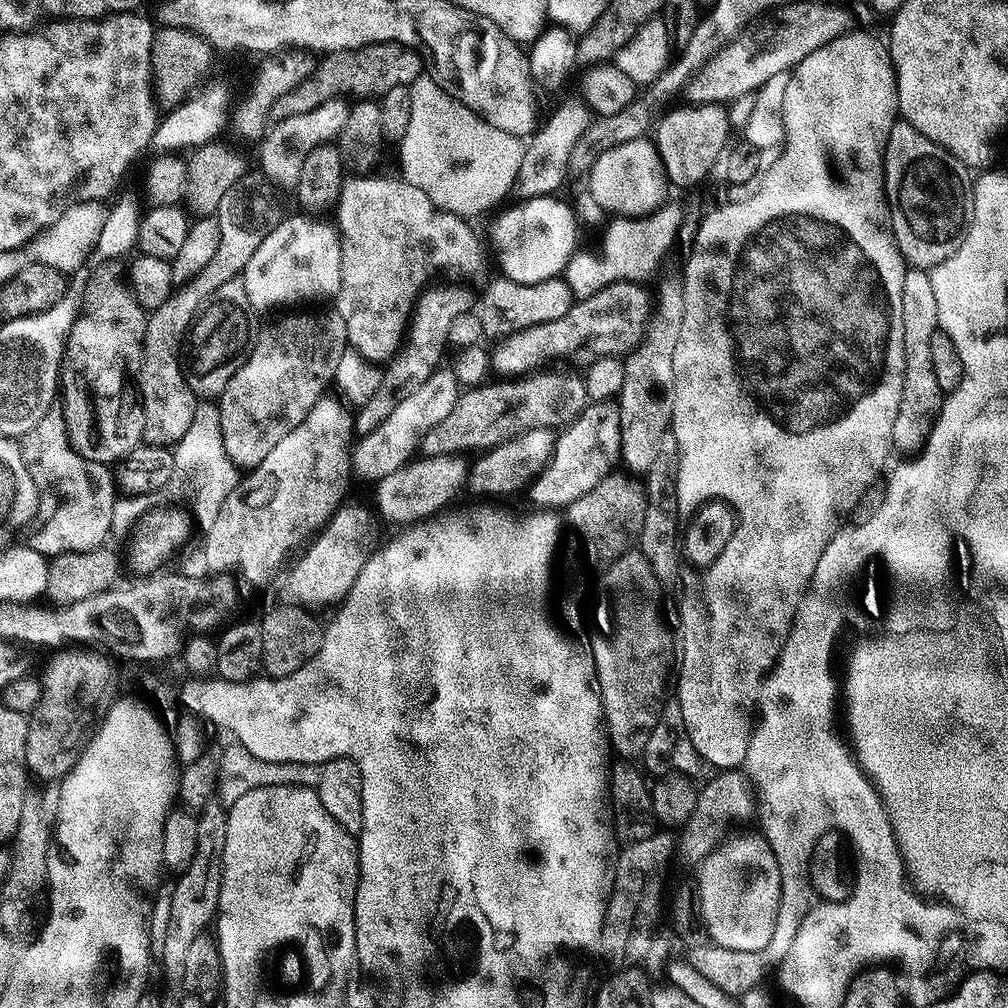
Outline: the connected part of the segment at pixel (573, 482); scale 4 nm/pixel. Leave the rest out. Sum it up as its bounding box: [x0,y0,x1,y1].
[526,402,620,510]

